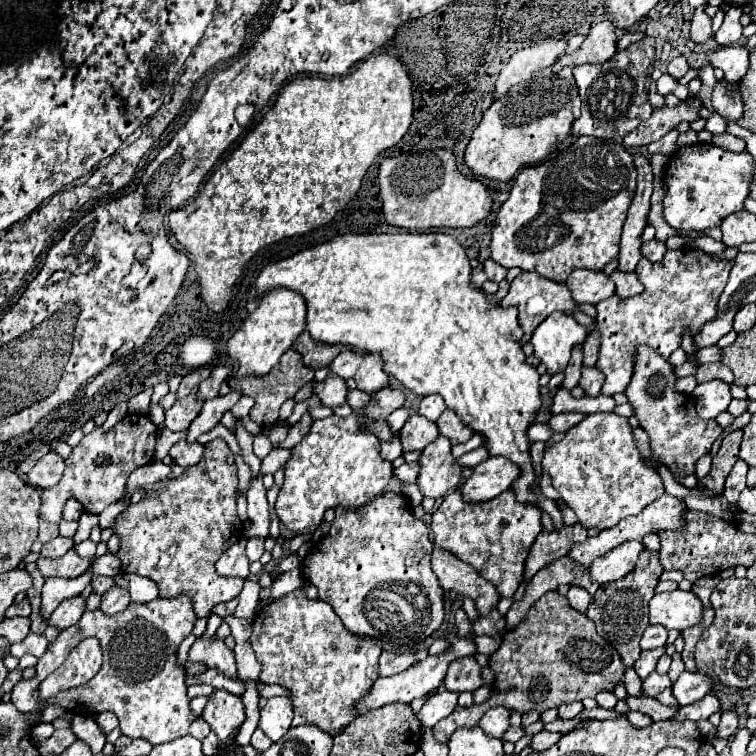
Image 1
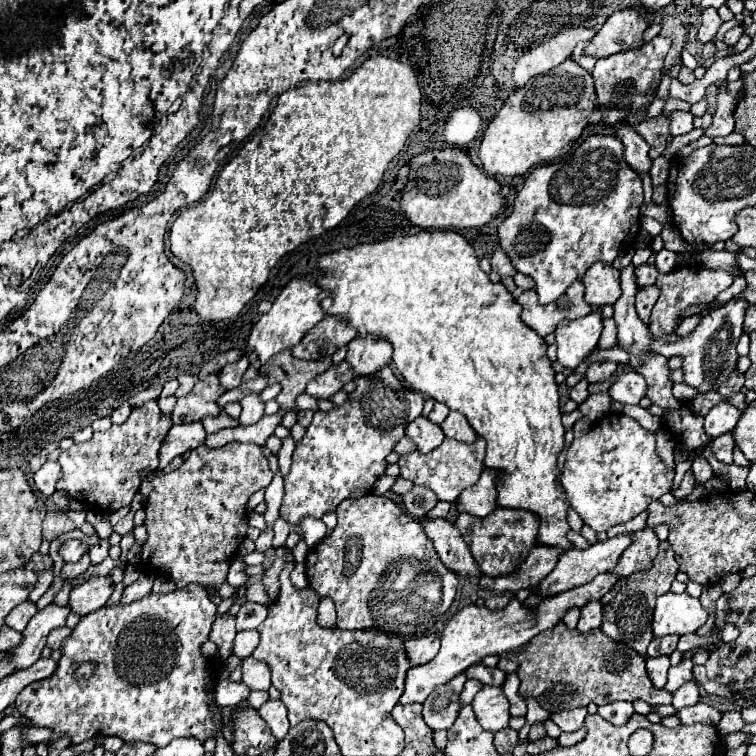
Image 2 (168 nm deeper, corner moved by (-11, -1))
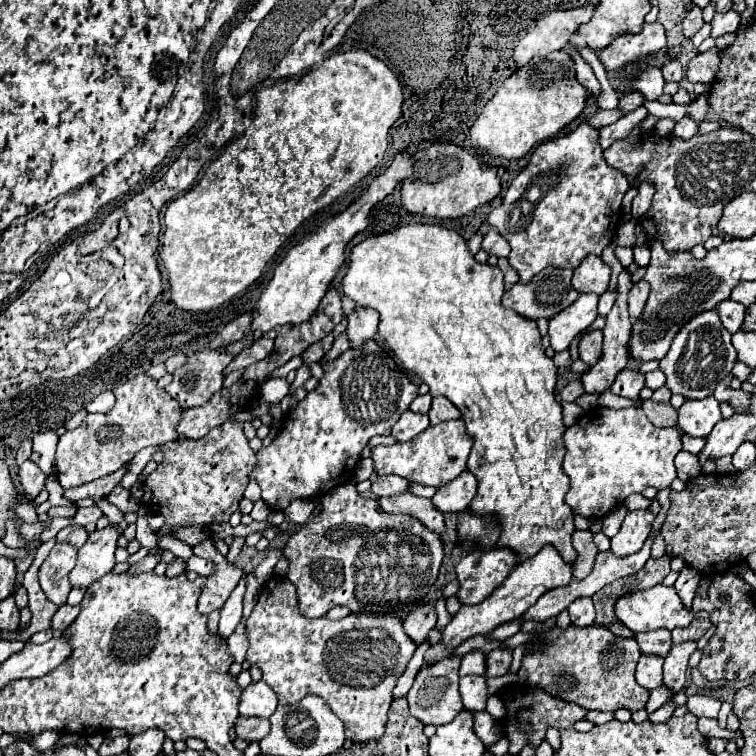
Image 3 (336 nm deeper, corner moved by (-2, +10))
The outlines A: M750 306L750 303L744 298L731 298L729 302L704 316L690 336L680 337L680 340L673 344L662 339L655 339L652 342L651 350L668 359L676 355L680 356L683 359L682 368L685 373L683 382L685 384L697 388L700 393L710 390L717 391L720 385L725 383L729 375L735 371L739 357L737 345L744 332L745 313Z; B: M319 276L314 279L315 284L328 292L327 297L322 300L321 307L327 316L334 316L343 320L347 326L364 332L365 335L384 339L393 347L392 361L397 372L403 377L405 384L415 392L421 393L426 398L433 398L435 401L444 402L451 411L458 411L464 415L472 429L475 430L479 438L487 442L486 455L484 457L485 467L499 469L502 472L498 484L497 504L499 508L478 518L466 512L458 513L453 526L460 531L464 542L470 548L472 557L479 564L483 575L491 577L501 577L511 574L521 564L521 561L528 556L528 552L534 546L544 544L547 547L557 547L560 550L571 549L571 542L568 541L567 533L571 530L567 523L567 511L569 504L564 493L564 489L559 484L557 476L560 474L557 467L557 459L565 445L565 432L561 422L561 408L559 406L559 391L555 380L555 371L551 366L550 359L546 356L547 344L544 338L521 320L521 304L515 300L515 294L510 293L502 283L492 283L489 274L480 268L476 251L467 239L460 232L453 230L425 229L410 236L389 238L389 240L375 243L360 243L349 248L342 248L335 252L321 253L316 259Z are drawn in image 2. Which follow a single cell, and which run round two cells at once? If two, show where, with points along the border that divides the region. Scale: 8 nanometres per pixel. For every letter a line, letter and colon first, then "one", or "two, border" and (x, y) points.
A: one
B: two, border (499, 507), (527, 509), (535, 513), (540, 519), (536, 537), (537, 544)

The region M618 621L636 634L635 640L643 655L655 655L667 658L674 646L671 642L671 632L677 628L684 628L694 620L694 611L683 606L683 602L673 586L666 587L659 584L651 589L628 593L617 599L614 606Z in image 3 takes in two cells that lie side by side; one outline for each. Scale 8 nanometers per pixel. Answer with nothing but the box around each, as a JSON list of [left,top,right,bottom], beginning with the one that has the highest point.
[[614,584,694,633],[635,629,674,658]]

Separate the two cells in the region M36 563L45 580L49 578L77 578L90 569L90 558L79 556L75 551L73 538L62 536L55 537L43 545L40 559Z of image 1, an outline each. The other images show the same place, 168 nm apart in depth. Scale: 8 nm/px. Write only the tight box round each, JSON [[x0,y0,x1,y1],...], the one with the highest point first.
[[40,536,74,558],[36,548,90,580]]

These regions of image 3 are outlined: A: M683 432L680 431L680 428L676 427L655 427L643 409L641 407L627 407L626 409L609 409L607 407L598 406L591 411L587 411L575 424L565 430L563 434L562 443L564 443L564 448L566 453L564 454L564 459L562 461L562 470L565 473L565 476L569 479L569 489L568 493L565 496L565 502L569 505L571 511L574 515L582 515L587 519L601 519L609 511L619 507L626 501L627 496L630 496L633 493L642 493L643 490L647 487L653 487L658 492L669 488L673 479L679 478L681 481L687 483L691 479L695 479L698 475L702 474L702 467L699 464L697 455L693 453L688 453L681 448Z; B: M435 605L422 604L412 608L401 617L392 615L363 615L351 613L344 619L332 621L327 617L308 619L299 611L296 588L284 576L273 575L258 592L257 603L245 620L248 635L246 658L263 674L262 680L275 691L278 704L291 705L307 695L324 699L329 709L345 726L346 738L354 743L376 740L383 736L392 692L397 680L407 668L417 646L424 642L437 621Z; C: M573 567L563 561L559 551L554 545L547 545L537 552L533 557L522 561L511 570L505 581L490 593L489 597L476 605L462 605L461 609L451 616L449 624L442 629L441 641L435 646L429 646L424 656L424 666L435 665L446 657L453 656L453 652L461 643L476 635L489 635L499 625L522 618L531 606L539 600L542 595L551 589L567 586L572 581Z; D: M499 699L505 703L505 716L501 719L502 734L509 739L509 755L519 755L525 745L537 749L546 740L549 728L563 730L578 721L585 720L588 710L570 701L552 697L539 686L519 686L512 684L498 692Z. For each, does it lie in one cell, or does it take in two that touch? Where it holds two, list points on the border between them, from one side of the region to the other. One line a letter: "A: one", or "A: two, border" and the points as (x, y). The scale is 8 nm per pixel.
A: two, border (682, 450), (673, 460), (677, 477)
B: two, border (402, 617), (404, 631), (417, 645)
C: one
D: one

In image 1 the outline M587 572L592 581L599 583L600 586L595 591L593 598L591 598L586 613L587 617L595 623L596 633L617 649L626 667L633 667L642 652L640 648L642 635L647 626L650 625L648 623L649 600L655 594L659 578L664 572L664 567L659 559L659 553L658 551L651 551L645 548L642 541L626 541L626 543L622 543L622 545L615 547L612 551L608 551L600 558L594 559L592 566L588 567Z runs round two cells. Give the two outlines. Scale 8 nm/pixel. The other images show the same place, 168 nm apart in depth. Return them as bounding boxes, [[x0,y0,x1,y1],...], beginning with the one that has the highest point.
[[587,541,645,586],[587,551,664,668]]

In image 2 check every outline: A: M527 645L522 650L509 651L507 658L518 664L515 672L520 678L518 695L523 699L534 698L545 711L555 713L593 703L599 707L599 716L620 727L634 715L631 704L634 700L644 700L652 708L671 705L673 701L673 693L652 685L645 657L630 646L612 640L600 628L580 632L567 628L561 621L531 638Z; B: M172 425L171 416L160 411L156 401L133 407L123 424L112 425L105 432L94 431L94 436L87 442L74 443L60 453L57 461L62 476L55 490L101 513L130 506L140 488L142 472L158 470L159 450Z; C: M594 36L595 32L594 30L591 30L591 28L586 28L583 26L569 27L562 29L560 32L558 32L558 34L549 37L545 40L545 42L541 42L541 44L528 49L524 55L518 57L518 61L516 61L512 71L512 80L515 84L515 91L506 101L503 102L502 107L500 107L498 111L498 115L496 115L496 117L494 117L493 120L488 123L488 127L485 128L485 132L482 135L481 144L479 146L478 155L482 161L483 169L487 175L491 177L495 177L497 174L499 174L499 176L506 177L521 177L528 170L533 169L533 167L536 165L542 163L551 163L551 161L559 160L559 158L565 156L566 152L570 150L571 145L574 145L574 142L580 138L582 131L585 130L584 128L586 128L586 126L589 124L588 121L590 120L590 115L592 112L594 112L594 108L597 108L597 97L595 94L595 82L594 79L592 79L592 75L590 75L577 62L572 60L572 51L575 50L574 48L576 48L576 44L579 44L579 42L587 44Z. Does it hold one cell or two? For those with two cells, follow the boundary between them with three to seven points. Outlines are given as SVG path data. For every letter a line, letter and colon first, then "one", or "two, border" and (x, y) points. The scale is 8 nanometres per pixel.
A: two, border (630, 702), (614, 700), (604, 703), (599, 707)
B: one
C: two, border (571, 57), (567, 57), (544, 73), (533, 76), (515, 89)

